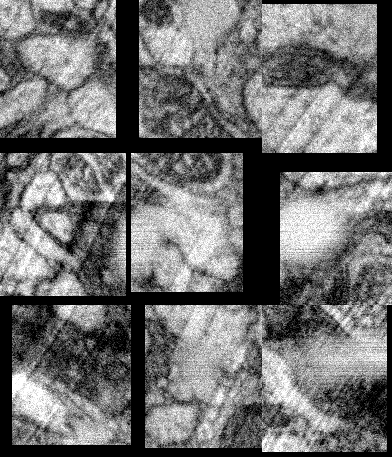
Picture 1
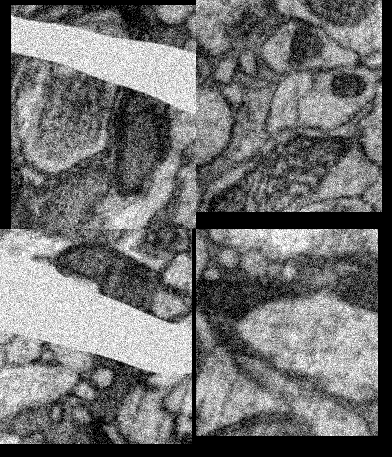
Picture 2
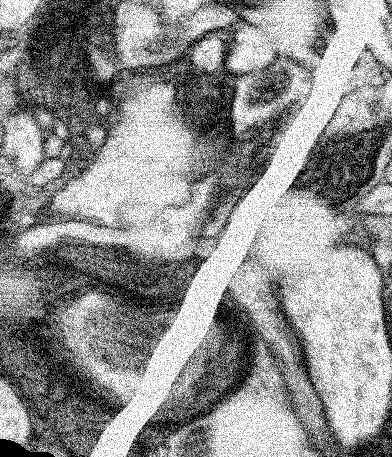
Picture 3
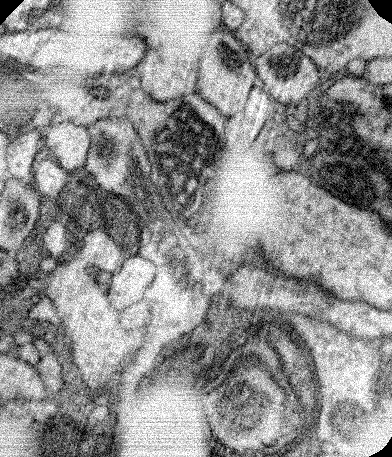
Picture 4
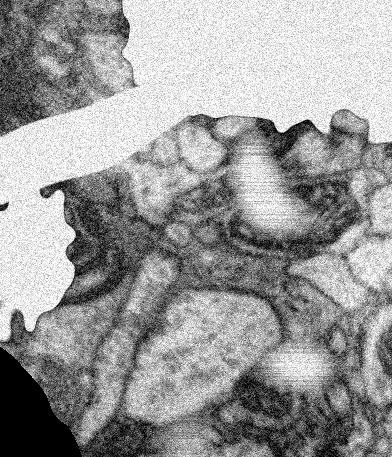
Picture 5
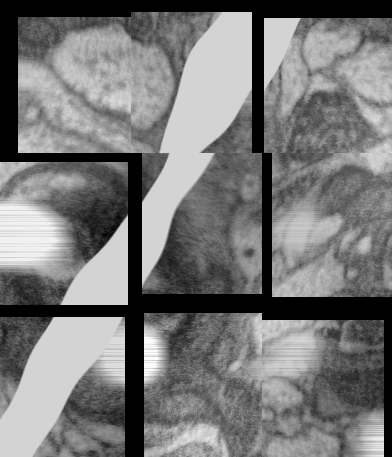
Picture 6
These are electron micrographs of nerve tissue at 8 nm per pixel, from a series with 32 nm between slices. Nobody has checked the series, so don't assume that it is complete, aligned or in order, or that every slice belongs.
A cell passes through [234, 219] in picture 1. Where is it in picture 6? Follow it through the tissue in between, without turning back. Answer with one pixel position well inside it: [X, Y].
[250, 185]

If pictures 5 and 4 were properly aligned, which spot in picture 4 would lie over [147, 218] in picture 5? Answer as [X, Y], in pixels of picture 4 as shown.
[205, 313]

